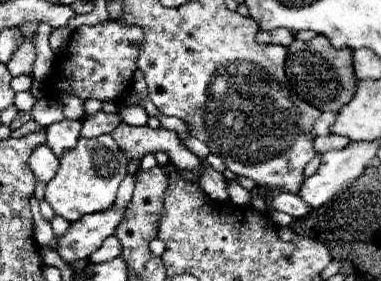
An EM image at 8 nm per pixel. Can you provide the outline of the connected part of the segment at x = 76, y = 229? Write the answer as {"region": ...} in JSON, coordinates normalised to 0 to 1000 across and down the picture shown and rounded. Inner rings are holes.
{"region":[[[291,737],[281,758],[244,758],[244,765],[213,772],[207,786],[181,801],[171,836],[155,843],[150,900],[171,936],[228,922],[244,893],[265,879],[265,865],[286,836],[297,836],[323,765],[328,765],[328,744]]]}

